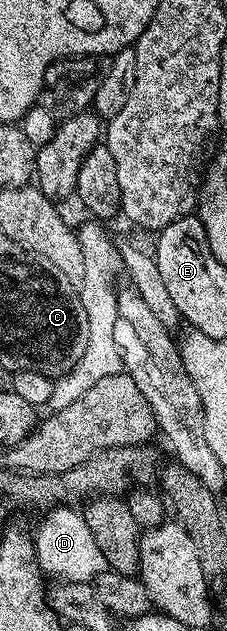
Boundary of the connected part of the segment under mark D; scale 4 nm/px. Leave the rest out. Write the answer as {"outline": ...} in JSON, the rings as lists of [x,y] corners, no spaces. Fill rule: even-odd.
{"outline":[[[70,504],[54,506],[42,514],[43,522],[39,530],[34,530],[35,558],[39,560],[39,568],[48,578],[64,581],[94,582],[102,573],[108,572],[105,555],[101,555],[101,547],[97,547],[97,539],[93,539],[93,531],[89,523],[85,523],[82,512]]]}

